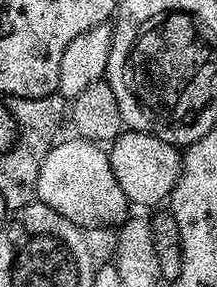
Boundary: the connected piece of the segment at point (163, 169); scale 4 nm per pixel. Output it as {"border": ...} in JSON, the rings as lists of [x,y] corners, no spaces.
{"border":[[[124,131],[110,142],[109,156],[111,166],[113,167],[113,175],[117,175],[117,183],[121,183],[121,191],[125,191],[128,202],[132,206],[135,205],[155,205],[151,207],[159,207],[159,205],[168,200],[173,191],[173,187],[177,183],[179,173],[183,170],[183,159],[180,150],[169,144],[167,141],[157,139],[148,133],[137,133],[134,131]]]}

